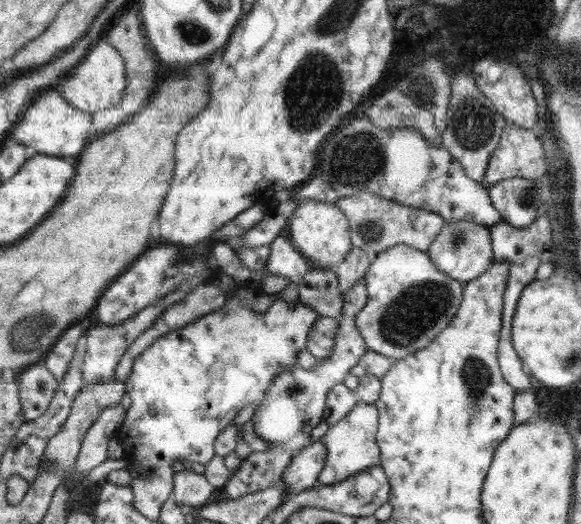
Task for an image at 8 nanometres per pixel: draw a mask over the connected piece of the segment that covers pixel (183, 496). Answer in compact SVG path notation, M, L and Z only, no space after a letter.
M183 469L174 473L172 497L181 507L202 507L215 488L203 477L200 469Z

